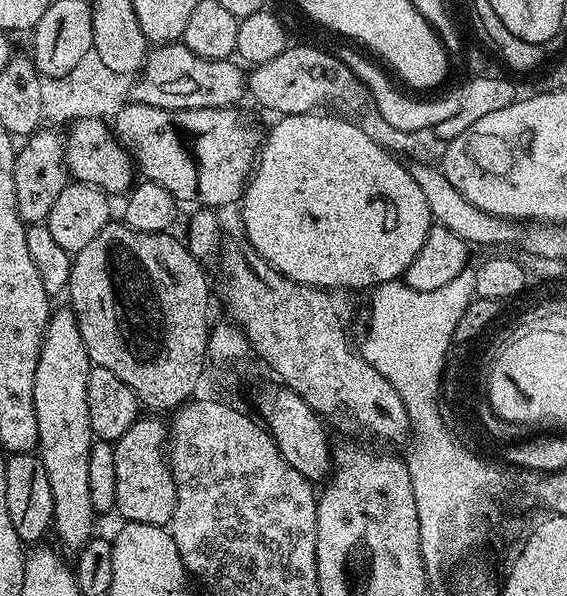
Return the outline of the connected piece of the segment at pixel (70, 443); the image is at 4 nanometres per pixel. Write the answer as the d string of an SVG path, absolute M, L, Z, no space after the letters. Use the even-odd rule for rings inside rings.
M64 306L52 313L49 324L45 328L43 346L39 354L39 366L35 370L35 418L37 419L37 446L43 462L43 470L47 470L47 482L51 482L53 495L53 528L57 536L69 548L84 549L93 532L93 516L95 509L91 502L91 446L94 434L91 430L91 414L87 406L87 382L91 361L83 338L79 334L77 318L72 307Z

